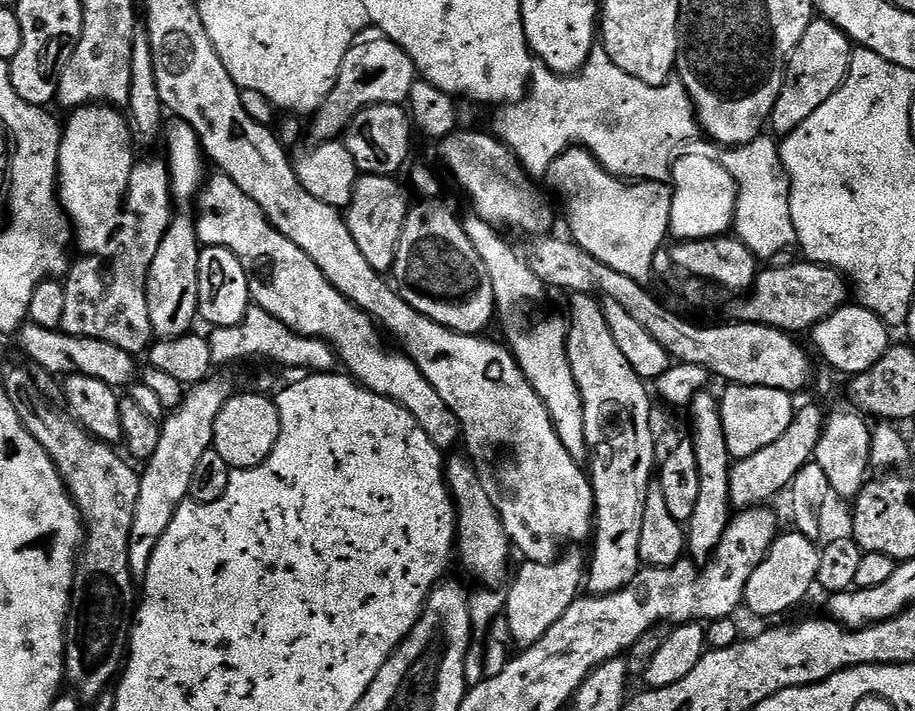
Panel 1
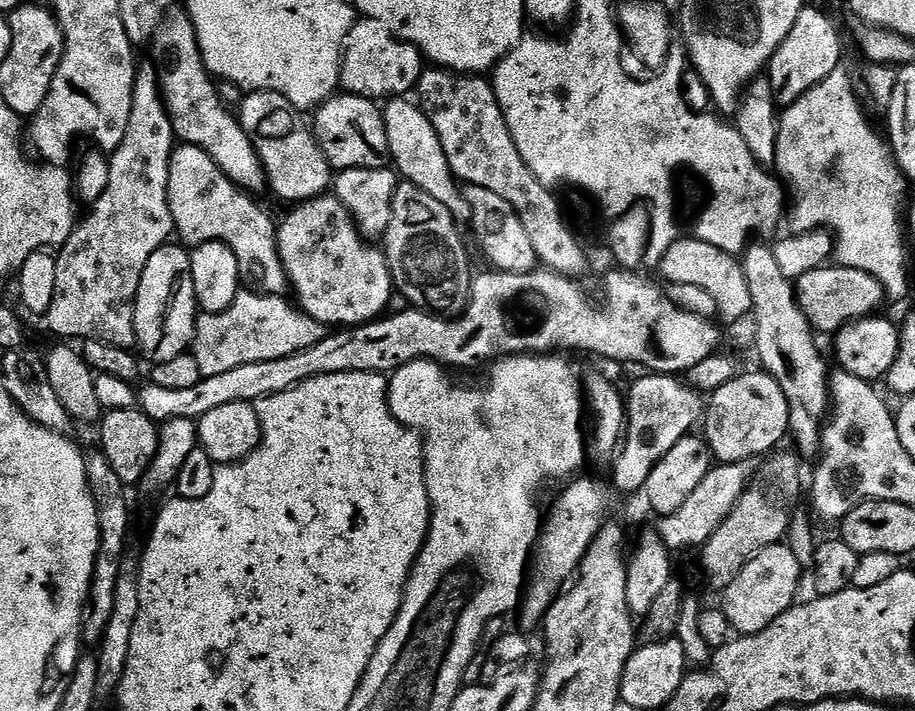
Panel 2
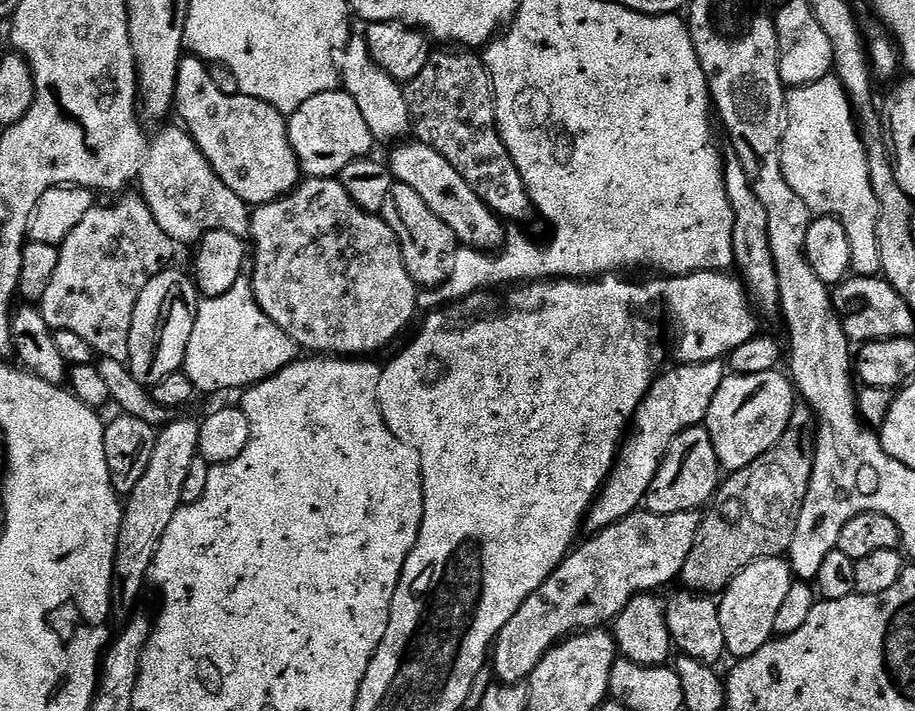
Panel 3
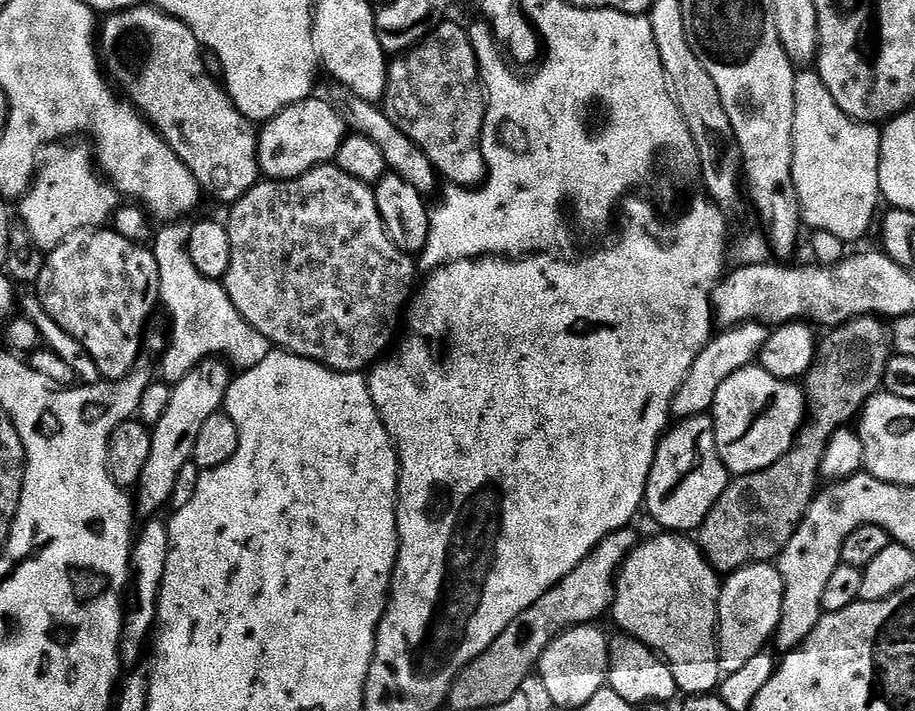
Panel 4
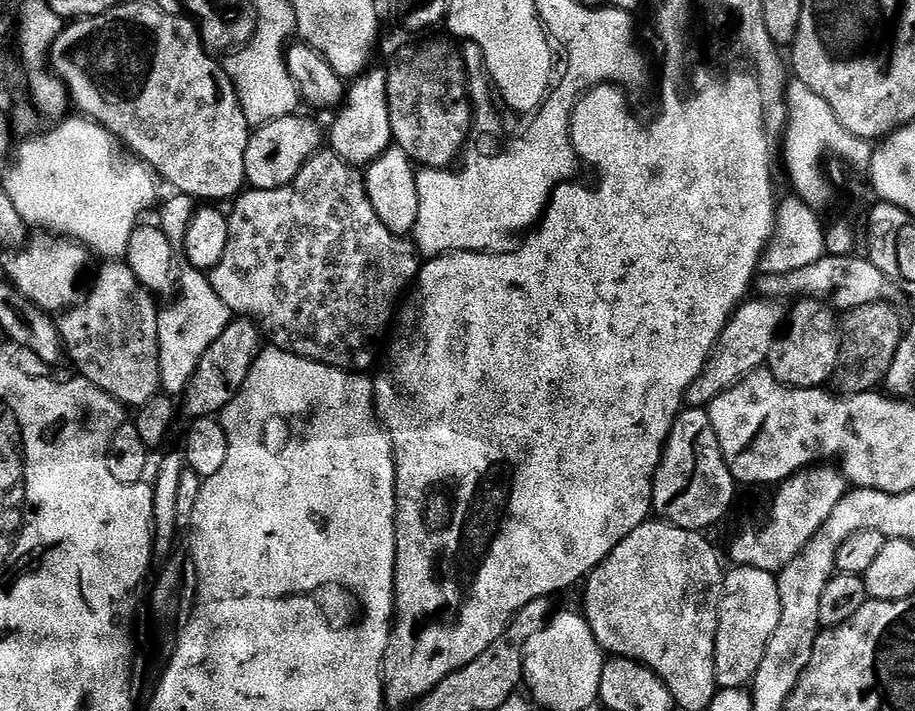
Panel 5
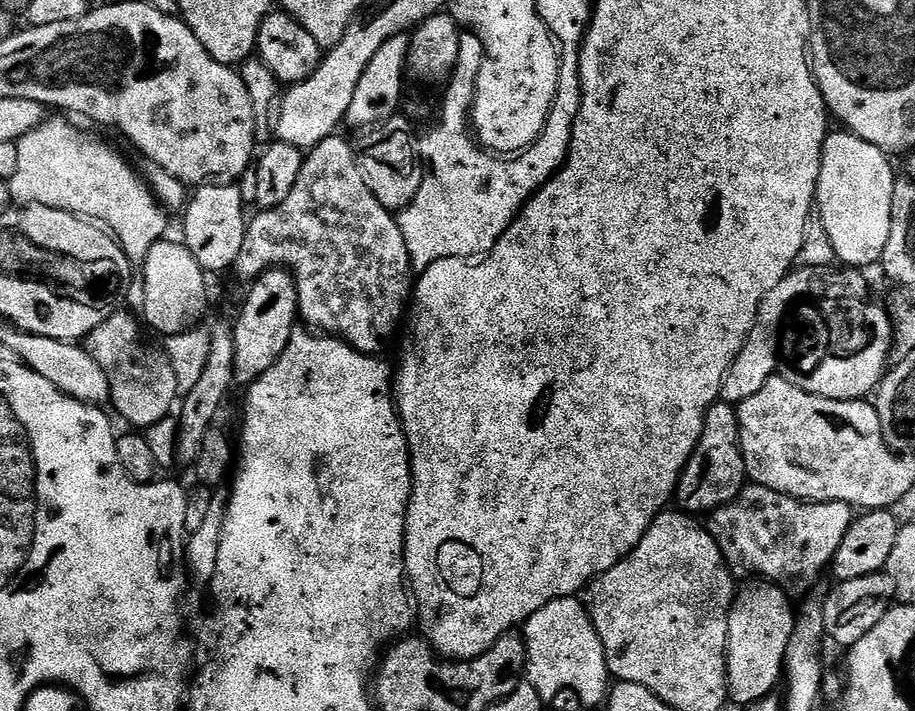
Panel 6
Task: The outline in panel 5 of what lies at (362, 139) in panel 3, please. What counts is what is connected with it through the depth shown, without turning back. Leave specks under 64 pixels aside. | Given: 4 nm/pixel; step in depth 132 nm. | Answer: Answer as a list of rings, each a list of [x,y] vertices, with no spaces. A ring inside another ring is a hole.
[[[293,114],[278,118],[269,124],[263,124],[249,135],[246,146],[246,181],[252,188],[274,190],[286,186],[306,166],[306,162],[315,156],[320,144],[320,128],[312,122],[304,122]]]

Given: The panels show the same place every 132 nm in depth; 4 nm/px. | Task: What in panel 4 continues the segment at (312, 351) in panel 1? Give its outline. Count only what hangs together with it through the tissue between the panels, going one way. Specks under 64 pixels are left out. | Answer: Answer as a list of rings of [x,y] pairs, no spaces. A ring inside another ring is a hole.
[[[188,220],[165,223],[159,227],[162,229],[155,231],[150,246],[155,255],[155,261],[158,263],[159,301],[163,308],[165,306],[168,310],[170,316],[171,328],[168,329],[165,349],[161,353],[158,364],[159,371],[160,368],[162,370],[161,379],[170,386],[180,382],[202,360],[221,356],[233,369],[243,370],[258,366],[258,362],[262,362],[262,358],[266,358],[266,354],[274,348],[267,338],[258,334],[258,330],[254,330],[254,326],[250,326],[250,322],[246,322],[246,318],[242,318],[242,314],[238,314],[234,302],[230,302],[230,298],[219,281],[199,274],[189,254],[192,225],[193,223]]]

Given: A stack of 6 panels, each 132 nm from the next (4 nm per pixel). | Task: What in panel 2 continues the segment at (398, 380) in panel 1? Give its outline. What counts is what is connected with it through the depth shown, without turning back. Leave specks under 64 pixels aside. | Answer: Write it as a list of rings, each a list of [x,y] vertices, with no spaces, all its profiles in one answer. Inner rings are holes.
[[[181,143],[173,151],[168,201],[175,235],[181,236],[179,239],[188,246],[215,240],[227,244],[238,258],[241,281],[253,280],[257,289],[268,294],[280,294],[285,291],[286,277],[284,263],[280,261],[280,247],[276,245],[278,224],[251,199],[255,200],[245,189],[239,188],[201,148]]]

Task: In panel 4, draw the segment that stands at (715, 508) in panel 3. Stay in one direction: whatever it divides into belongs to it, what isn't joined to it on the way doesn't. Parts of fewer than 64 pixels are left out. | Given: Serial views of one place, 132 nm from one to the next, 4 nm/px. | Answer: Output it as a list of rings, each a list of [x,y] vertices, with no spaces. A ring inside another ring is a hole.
[[[859,316],[858,319],[848,320],[836,329],[831,329],[826,335],[828,336],[825,340],[823,337],[822,344],[828,348],[817,355],[815,363],[802,380],[807,420],[800,428],[792,449],[769,467],[731,479],[726,490],[722,492],[722,497],[714,502],[710,514],[706,514],[706,518],[700,523],[700,551],[717,574],[731,574],[739,568],[749,568],[751,564],[766,564],[779,557],[798,530],[806,510],[812,505],[820,482],[821,460],[825,456],[829,439],[840,428],[849,425],[863,411],[865,402],[876,395],[883,385],[885,370],[894,352],[891,327],[883,319]]]

